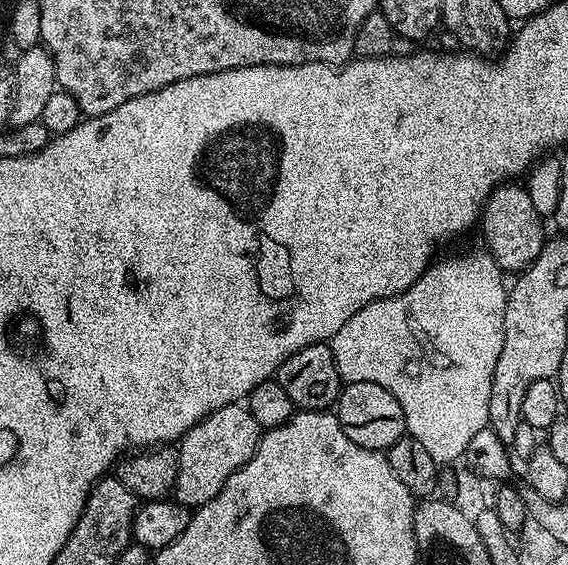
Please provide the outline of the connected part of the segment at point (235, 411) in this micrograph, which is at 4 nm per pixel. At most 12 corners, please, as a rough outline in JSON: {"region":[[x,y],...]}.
{"region":[[241,403],[177,441],[173,499],[204,507],[256,454]]}

